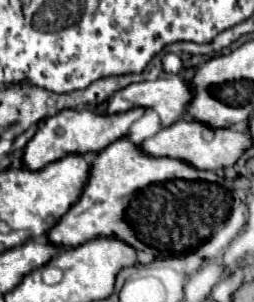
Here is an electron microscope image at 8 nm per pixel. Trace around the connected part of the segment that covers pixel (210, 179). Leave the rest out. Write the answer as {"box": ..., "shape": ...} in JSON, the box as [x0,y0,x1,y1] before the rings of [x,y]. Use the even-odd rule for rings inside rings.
{"box":[49,139,231,259],"shape":[[[119,139],[93,159],[91,177],[81,199],[49,231],[49,241],[61,247],[77,247],[97,235],[107,235],[119,237],[127,245],[133,245],[137,251],[143,251],[157,259],[165,259],[173,255],[193,253],[201,245],[205,245],[213,237],[213,233],[227,221],[231,207],[231,187],[225,183],[221,175],[213,171],[199,171],[193,165],[179,159],[151,157],[143,153],[139,145],[135,145],[133,141]]]}

